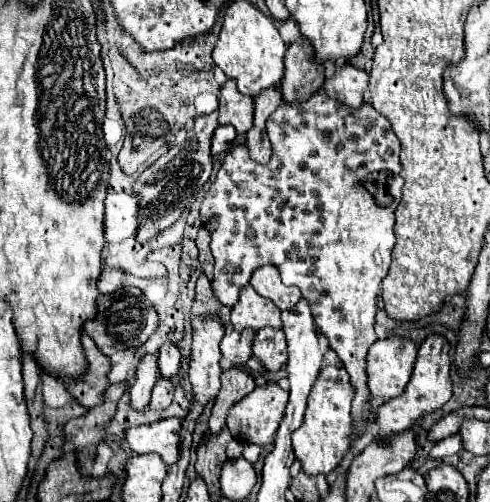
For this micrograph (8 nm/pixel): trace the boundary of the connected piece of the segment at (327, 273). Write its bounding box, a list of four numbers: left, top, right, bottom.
[201,91,403,431]

